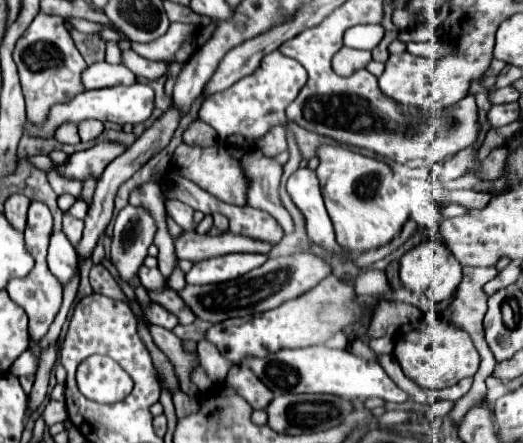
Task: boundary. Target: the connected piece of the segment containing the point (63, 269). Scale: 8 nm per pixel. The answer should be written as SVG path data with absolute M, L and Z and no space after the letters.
M53 233L47 255L49 271L57 277L61 287L65 287L77 275L77 251L69 245L65 233Z

